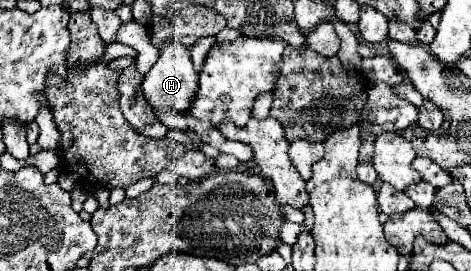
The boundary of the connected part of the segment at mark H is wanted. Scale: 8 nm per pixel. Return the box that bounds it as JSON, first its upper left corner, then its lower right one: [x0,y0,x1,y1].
[142,43,198,115]

